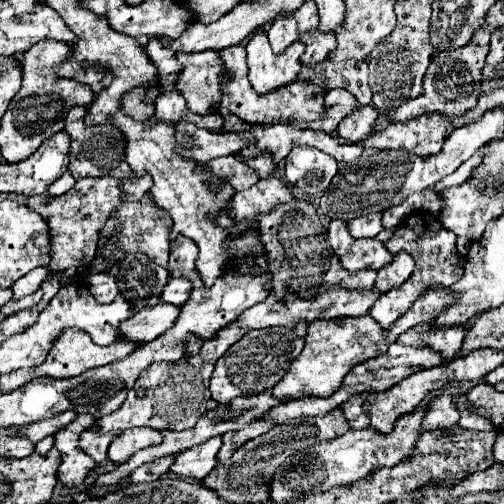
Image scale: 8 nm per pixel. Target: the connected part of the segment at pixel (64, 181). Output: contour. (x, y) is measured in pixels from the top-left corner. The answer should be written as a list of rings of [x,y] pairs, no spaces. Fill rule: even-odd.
[[[64,172],[52,186],[50,186],[50,196],[60,196],[60,194],[64,194],[64,192],[68,192],[72,186],[76,184],[76,180],[72,178],[72,174],[70,172]]]

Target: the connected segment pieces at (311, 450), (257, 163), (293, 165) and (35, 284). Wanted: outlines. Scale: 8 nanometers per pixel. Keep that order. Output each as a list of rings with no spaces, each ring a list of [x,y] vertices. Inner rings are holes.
[[[418,406],[412,414],[406,414],[398,420],[396,428],[390,434],[380,434],[372,428],[364,430],[348,430],[344,436],[338,436],[336,440],[320,440],[320,444],[310,444],[302,452],[288,456],[276,472],[270,478],[270,500],[272,502],[286,502],[286,500],[298,500],[302,496],[326,492],[336,486],[354,484],[362,478],[366,478],[370,472],[382,466],[394,466],[404,460],[410,460],[414,454],[416,440],[422,436],[422,420],[428,406]]]
[[[262,154],[262,156],[254,158],[254,160],[248,160],[246,164],[252,166],[258,172],[260,178],[268,178],[268,176],[272,176],[276,172],[276,168],[272,166],[272,158],[268,154]]]
[[[294,148],[286,158],[286,178],[310,196],[322,196],[338,172],[338,162],[316,148]]]
[[[38,267],[36,270],[28,272],[24,278],[20,278],[20,280],[12,286],[14,300],[20,300],[20,298],[24,298],[24,296],[28,296],[28,294],[34,294],[34,292],[40,288],[40,284],[46,280],[46,276],[48,276],[48,267]]]

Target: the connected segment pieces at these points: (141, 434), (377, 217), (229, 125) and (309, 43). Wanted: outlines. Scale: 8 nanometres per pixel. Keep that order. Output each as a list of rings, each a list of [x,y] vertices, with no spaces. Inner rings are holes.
[[[130,428],[128,432],[122,432],[120,436],[116,436],[108,448],[108,458],[114,464],[122,464],[126,462],[134,452],[160,444],[162,442],[162,434],[156,432],[154,428]]]
[[[374,212],[374,214],[366,214],[366,216],[358,216],[350,222],[346,222],[348,232],[354,238],[376,238],[376,234],[382,230],[382,214]]]
[[[230,116],[230,122],[224,122],[224,128],[220,132],[248,132],[248,124],[244,124],[240,118]]]
[[[314,30],[314,32],[306,32],[304,36],[300,36],[300,40],[306,44],[306,52],[300,58],[304,66],[316,66],[324,62],[330,56],[330,52],[336,48],[336,38],[332,32],[324,34],[320,30]]]

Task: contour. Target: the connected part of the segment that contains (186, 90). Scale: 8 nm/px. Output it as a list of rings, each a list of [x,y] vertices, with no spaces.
[[[216,50],[204,52],[180,52],[176,58],[184,64],[178,78],[178,92],[186,98],[188,108],[194,114],[214,112],[214,104],[220,102],[222,84],[226,80],[226,68]]]

